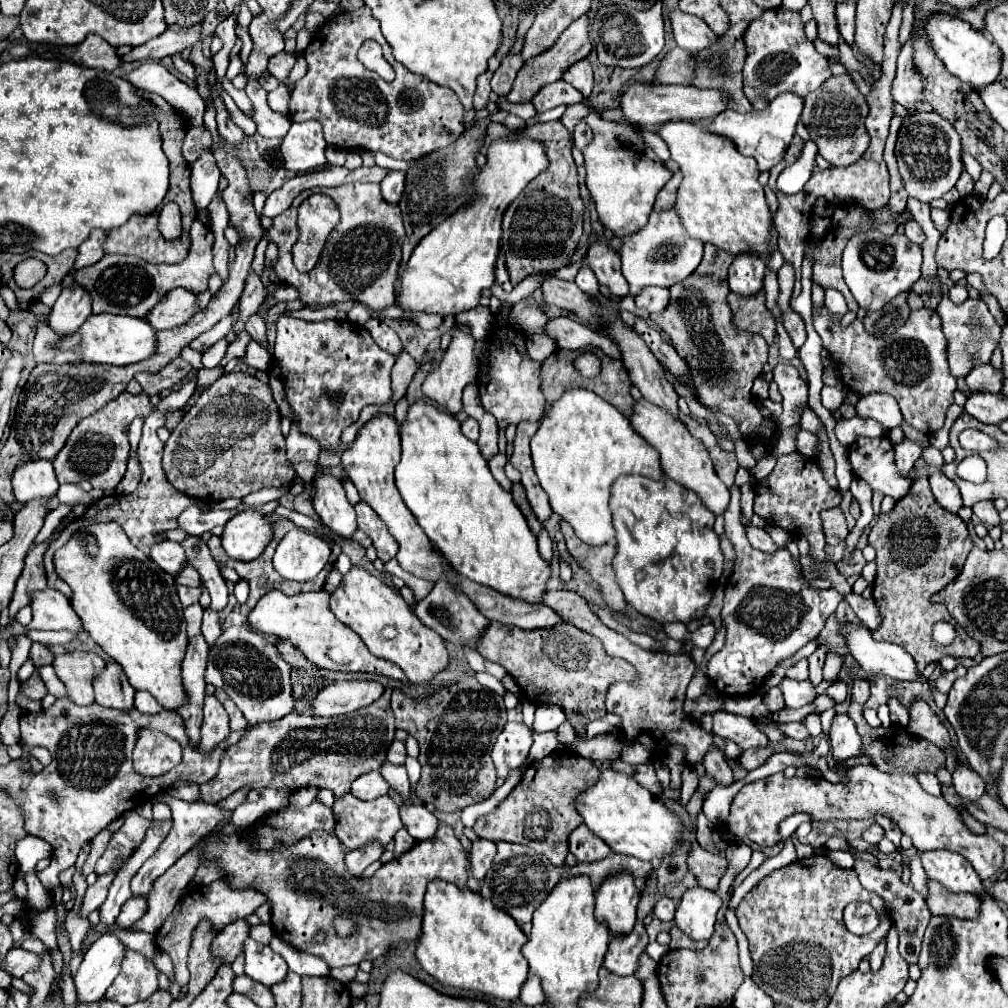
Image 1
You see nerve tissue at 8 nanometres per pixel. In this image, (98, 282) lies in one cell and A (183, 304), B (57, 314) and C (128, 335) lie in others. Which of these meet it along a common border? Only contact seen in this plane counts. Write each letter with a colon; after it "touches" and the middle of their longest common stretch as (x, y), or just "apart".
A: touches (166, 293)
B: touches (88, 292)
C: touches (118, 313)

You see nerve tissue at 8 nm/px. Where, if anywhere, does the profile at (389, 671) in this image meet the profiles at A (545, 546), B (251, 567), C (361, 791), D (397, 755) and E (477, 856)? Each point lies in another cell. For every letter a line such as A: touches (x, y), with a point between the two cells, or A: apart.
A: apart
B: touches (276, 590)
C: apart
D: apart
E: apart

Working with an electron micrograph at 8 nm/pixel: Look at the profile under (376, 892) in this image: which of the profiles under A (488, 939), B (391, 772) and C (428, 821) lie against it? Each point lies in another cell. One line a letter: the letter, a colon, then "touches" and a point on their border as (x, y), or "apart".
A: touches (425, 894)
B: apart
C: touches (435, 836)

